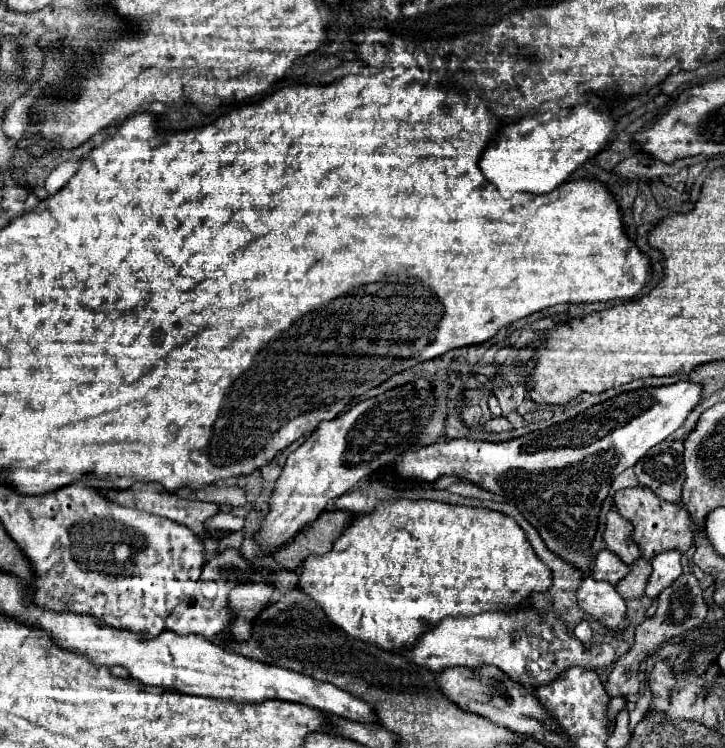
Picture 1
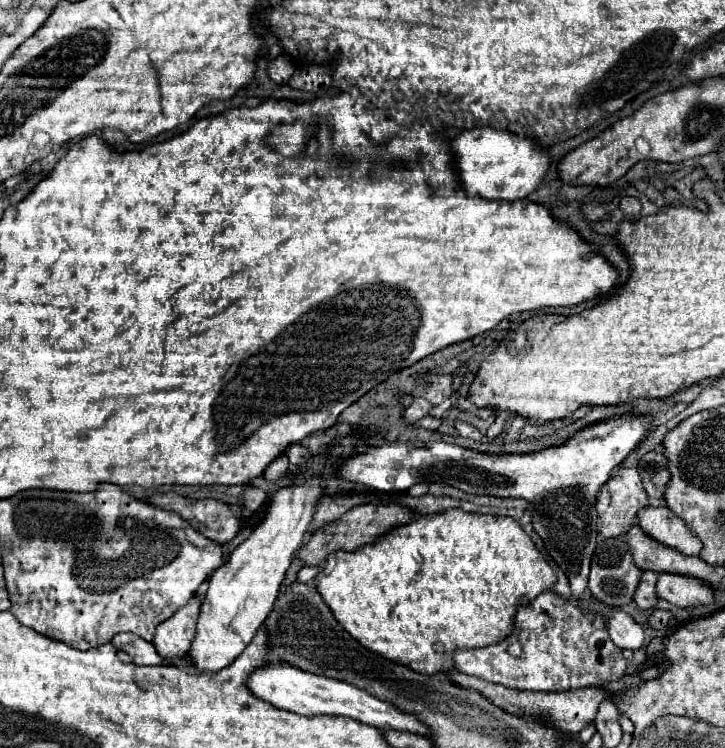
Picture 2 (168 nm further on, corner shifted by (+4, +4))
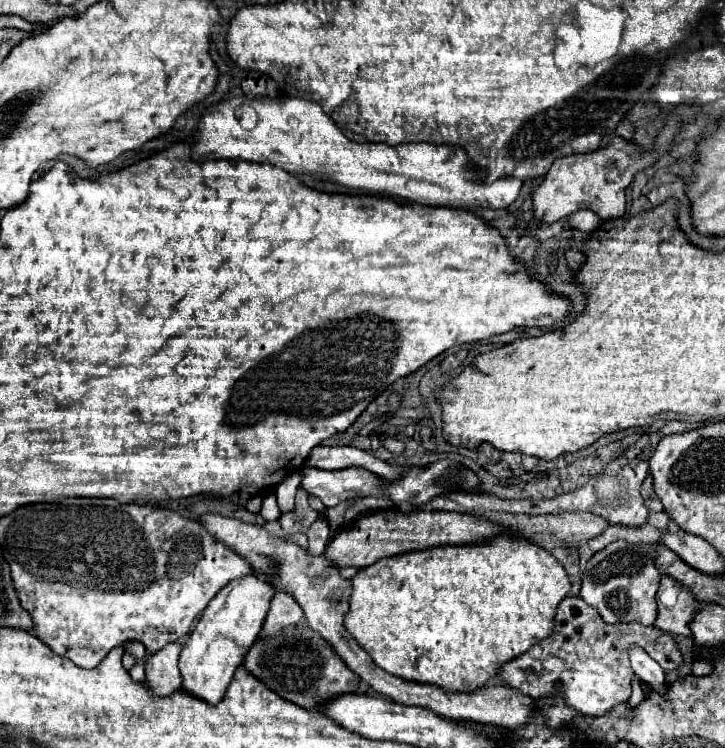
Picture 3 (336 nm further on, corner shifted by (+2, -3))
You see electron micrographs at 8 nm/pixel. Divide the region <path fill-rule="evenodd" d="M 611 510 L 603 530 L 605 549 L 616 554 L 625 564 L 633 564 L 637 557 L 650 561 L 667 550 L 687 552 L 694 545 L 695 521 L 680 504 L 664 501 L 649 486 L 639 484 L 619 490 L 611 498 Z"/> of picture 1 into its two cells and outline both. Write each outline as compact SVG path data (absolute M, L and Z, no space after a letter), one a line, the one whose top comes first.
M642 484L623 488L611 499L612 508L633 524L633 541L639 547L642 558L645 560L650 561L657 554L667 550L680 550L684 553L691 546L693 547L695 521L682 503L674 504L674 502L664 501L649 486Z
M611 508L607 514L607 524L603 530L605 549L616 554L625 564L633 564L637 557L642 557L641 551L633 541L633 524Z

